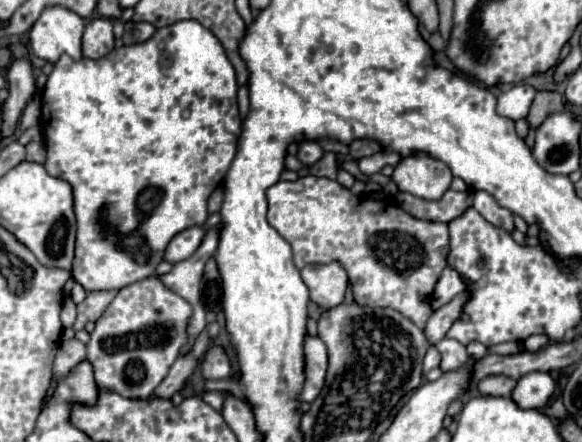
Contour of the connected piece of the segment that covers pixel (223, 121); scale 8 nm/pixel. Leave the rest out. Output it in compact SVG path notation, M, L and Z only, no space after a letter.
M180 20L170 26L158 28L148 42L116 48L100 60L82 58L76 62L64 54L54 64L54 70L48 76L48 92L46 92L46 86L42 92L42 130L44 130L44 142L46 142L46 154L48 154L44 168L50 176L66 180L72 186L74 214L76 214L76 222L78 222L76 258L74 258L72 278L76 282L80 282L86 292L120 290L128 284L154 276L156 266L164 260L162 254L164 254L168 242L178 232L182 232L190 226L202 226L206 222L208 196L224 180L224 174L230 168L230 162L236 154L238 134L242 132L242 120L240 120L238 102L236 102L238 84L234 86L234 82L236 82L236 74L234 74L234 68L232 68L226 52L222 50L222 44L218 42L218 38L214 38L214 34L210 34L210 30L206 30L202 24L198 24L194 20Z

